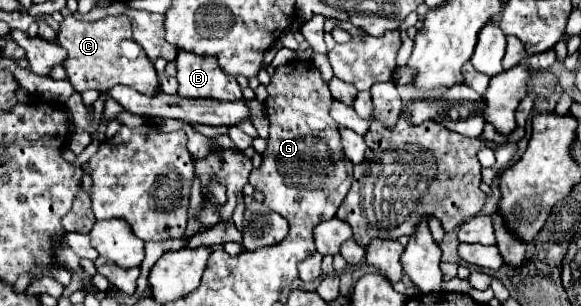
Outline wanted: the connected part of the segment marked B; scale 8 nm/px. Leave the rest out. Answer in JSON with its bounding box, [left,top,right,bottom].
[178,51,242,101]

